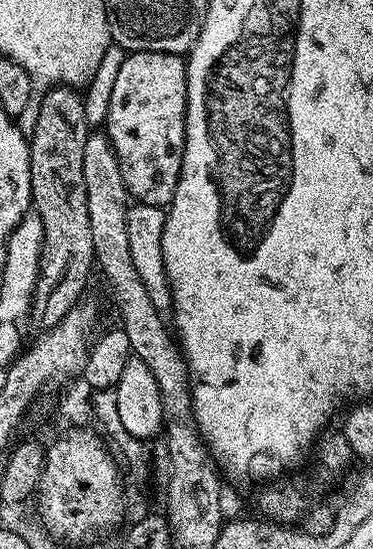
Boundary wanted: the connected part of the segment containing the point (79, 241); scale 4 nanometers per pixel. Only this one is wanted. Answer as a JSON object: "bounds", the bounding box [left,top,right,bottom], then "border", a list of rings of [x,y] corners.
{"bounds":[28,85,96,331],"border":[[[60,85],[41,94],[37,102],[38,118],[33,131],[28,134],[30,142],[30,182],[32,191],[30,200],[33,212],[40,215],[40,223],[44,223],[44,239],[40,255],[40,271],[34,288],[34,298],[30,304],[29,328],[34,331],[50,329],[68,311],[83,298],[86,280],[90,277],[90,268],[96,265],[92,243],[92,230],[88,217],[88,193],[84,183],[84,145],[88,128],[84,115],[83,94],[77,88]]]}

